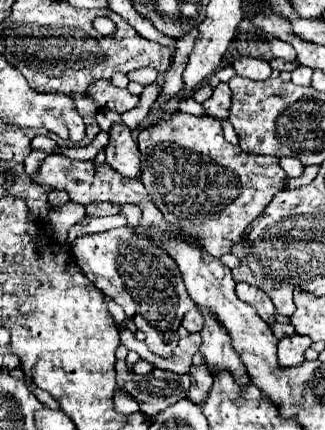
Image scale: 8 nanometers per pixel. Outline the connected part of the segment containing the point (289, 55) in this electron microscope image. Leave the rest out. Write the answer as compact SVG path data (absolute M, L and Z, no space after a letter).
M264 35L264 39L270 43L270 51L272 51L274 57L284 59L284 61L296 61L296 51L290 43L284 43L284 41L270 37L270 35Z

